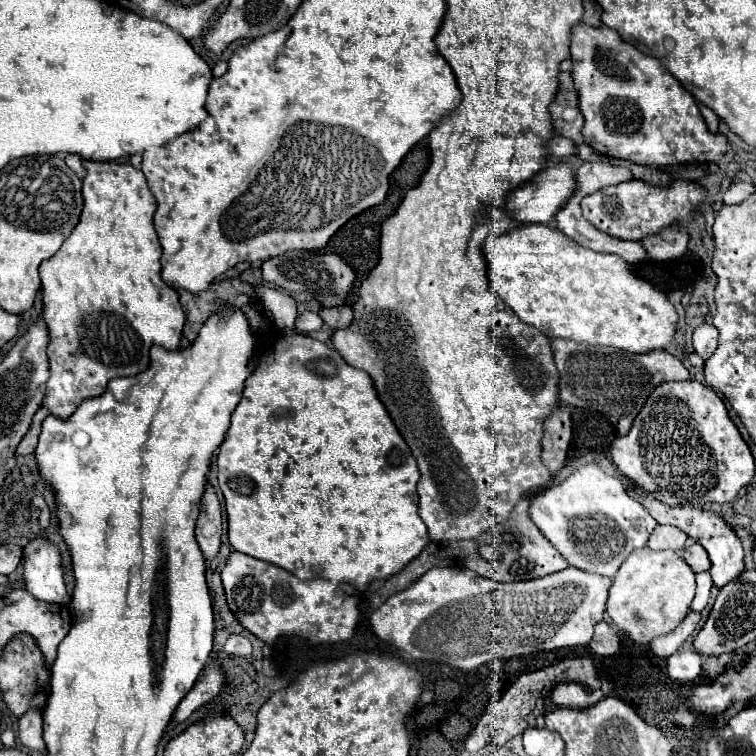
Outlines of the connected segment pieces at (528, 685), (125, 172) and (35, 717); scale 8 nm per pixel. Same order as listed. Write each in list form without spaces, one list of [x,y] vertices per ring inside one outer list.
[[[568,658],[568,660],[564,660],[564,662],[556,664],[556,666],[542,668],[542,670],[536,670],[536,672],[520,676],[496,702],[492,702],[486,708],[486,712],[480,716],[480,720],[476,722],[472,732],[466,736],[464,750],[478,752],[478,750],[486,748],[488,744],[494,744],[494,740],[498,744],[506,744],[514,736],[522,734],[526,728],[532,728],[534,720],[538,716],[546,714],[546,698],[548,698],[548,694],[550,694],[554,684],[566,682],[566,680],[576,680],[576,682],[588,684],[588,678],[590,680],[596,678],[596,668],[594,668],[590,658]]]
[[[84,160],[84,168],[88,170],[86,178],[84,178],[84,210],[80,216],[80,222],[76,224],[74,232],[64,240],[60,252],[56,256],[52,256],[50,260],[42,262],[40,266],[40,280],[42,280],[42,298],[44,298],[44,308],[42,308],[42,316],[48,324],[50,330],[50,344],[48,344],[48,358],[50,358],[50,380],[48,380],[48,392],[44,398],[44,406],[58,418],[68,420],[74,410],[88,398],[96,398],[102,396],[106,392],[106,386],[112,378],[130,378],[136,376],[140,372],[144,372],[150,366],[150,348],[156,346],[164,346],[166,350],[176,350],[180,346],[180,336],[182,336],[182,328],[186,322],[186,314],[180,306],[178,294],[174,288],[170,288],[168,284],[164,284],[162,276],[160,276],[160,242],[158,242],[158,234],[154,230],[152,224],[152,216],[156,210],[156,200],[146,184],[146,178],[142,176],[142,172],[130,164],[122,164],[122,162],[88,162]]]
[[[28,710],[20,716],[20,728],[18,728],[18,740],[30,748],[44,752],[44,742],[40,738],[42,732],[42,710]]]

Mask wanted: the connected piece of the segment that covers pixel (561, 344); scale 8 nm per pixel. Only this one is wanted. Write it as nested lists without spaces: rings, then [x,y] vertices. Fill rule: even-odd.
[[[552,338],[550,348],[554,352],[554,362],[560,374],[558,400],[576,408],[588,408],[604,414],[620,434],[626,434],[632,420],[642,410],[648,394],[660,382],[666,380],[688,380],[690,374],[680,358],[664,352],[652,350],[646,354],[630,354],[612,350],[606,346],[578,344],[564,338]]]

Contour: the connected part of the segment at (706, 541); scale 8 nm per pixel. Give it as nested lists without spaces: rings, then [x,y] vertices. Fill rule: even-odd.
[[[646,496],[644,498],[644,508],[650,512],[650,516],[658,522],[658,524],[672,524],[672,526],[678,526],[680,530],[684,530],[690,538],[696,538],[704,550],[708,552],[710,560],[712,560],[712,568],[710,568],[710,574],[712,574],[712,580],[718,588],[722,588],[724,584],[728,584],[730,580],[738,578],[742,572],[744,572],[744,552],[742,552],[742,544],[740,544],[740,538],[736,536],[736,532],[726,524],[726,520],[716,514],[716,512],[710,512],[710,510],[696,510],[696,508],[672,508],[652,496]]]

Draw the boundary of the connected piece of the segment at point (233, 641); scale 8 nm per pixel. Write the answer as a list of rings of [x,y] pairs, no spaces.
[[[228,636],[228,642],[224,646],[224,652],[226,654],[232,654],[232,656],[250,656],[252,654],[252,644],[244,638],[244,636]]]

